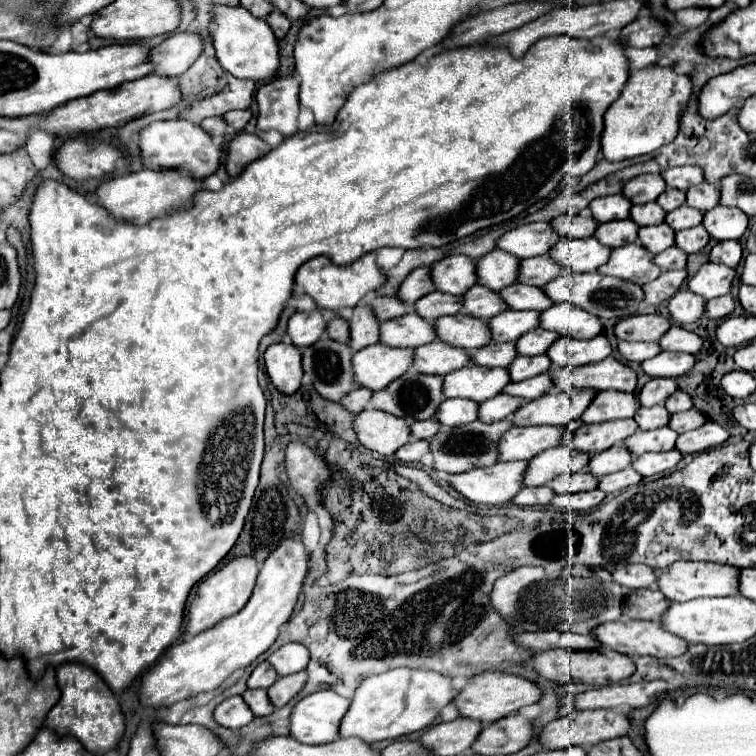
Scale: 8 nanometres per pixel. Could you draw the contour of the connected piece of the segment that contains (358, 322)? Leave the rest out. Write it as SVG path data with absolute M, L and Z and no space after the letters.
M361 302L353 308L353 318L351 318L351 340L349 346L353 352L371 346L379 342L379 320L375 312L371 312L371 306Z

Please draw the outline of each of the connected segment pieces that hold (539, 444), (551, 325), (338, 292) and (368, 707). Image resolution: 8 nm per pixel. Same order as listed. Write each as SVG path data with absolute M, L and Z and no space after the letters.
M511 428L499 442L499 460L531 460L539 452L563 444L567 428Z
M567 302L553 304L549 310L541 312L541 328L555 330L561 336L591 340L603 332L603 324L597 316L583 312L583 308L575 308Z
M365 254L359 260L347 264L347 266L337 266L331 262L327 256L315 256L307 260L295 274L295 284L301 284L305 294L309 294L319 308L327 310L341 310L341 308L353 308L363 296L379 288L385 280L385 274L377 268L375 264L375 254Z
M395 668L375 674L363 680L357 688L353 702L341 720L339 734L343 738L357 736L369 744L379 740L397 740L399 736L429 728L439 718L443 706L453 702L455 696L457 690L453 688L451 678L439 672Z

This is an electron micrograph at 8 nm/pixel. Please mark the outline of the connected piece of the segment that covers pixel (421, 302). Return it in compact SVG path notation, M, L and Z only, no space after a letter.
M439 290L419 298L415 302L415 312L423 316L425 320L437 320L439 316L447 314L457 314L463 308L463 296L453 296L453 294L443 294Z

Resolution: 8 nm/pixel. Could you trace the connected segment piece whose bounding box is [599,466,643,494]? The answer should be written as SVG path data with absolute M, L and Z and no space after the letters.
M629 466L629 468L625 468L625 470L621 470L621 472L613 472L613 474L603 476L601 482L599 482L599 488L601 488L603 492L607 492L607 494L613 494L613 492L617 492L617 490L625 490L625 488L629 488L629 486L633 486L633 484L639 484L641 480L643 480L643 478L639 476L639 472L635 472L635 470Z

